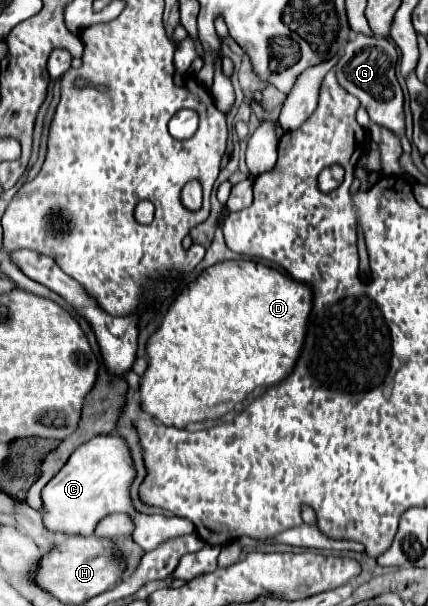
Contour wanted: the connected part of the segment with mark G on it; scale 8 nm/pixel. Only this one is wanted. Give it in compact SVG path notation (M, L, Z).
M356 35L346 45L344 55L336 65L336 77L338 77L338 83L344 89L348 89L348 93L358 97L360 105L368 111L370 121L396 133L396 137L400 137L403 151L410 153L412 144L404 135L404 95L396 79L396 61L398 61L398 51L386 39Z

